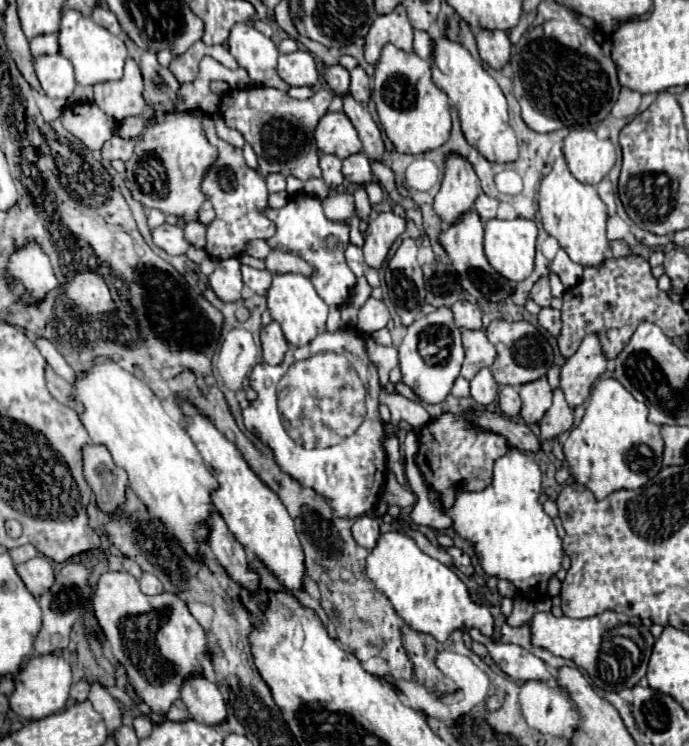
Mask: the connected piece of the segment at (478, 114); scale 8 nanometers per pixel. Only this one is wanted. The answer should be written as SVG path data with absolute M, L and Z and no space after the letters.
M446 37L434 39L432 55L432 81L448 95L450 103L458 109L462 131L466 141L476 147L488 161L508 163L518 157L516 135L508 123L508 105L498 83L484 71L484 67L470 55L458 41Z

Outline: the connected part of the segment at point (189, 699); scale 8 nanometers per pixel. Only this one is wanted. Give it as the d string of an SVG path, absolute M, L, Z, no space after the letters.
M204 675L188 677L182 683L180 699L196 721L218 725L226 719L226 707L216 683L208 681Z

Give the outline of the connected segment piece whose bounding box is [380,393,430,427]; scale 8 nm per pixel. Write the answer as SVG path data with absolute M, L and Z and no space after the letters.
M382 393L380 401L384 401L392 411L392 421L408 421L412 427L422 427L430 421L430 415L418 403L402 399L400 395Z

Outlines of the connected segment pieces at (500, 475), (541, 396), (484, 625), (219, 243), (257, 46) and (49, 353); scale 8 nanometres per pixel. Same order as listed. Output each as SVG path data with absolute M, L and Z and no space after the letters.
M508 447L506 455L494 463L494 479L484 491L458 491L456 501L444 513L452 519L452 529L472 543L480 567L498 579L510 581L526 599L542 599L546 595L546 585L552 575L558 573L562 563L562 539L556 533L554 521L544 513L540 503L542 493L542 471L532 455Z
M540 377L536 381L524 383L518 387L518 391L522 399L522 419L526 423L538 423L552 405L552 389L548 385L548 379Z
M388 531L382 533L376 547L368 553L366 575L372 583L390 599L396 613L416 631L432 635L436 641L446 641L454 629L476 627L482 635L494 635L494 619L488 607L480 607L470 599L468 587L460 577L440 561L422 553L416 543L400 533Z
M192 111L192 115L202 119L206 137L218 151L216 163L212 163L212 167L208 169L208 175L204 177L204 183L202 183L202 191L216 211L216 219L208 225L208 231L206 231L206 247L204 249L214 259L238 257L248 241L270 239L274 235L274 223L262 215L262 209L268 205L268 189L266 189L264 177L256 169L246 165L246 161L242 157L242 149L236 149L234 145L222 141L216 135L212 119L208 115L202 115L198 111Z
M236 23L228 37L232 57L242 69L248 71L254 85L276 87L286 91L288 85L278 77L278 49L272 39L264 37L258 29L248 23Z
M36 337L34 343L36 343L38 351L44 355L44 359L52 365L52 369L54 369L62 379L66 379L68 383L72 383L72 381L76 379L74 369L64 361L64 357L56 351L56 347L54 347L52 343L48 343L48 339L40 339L40 337Z

